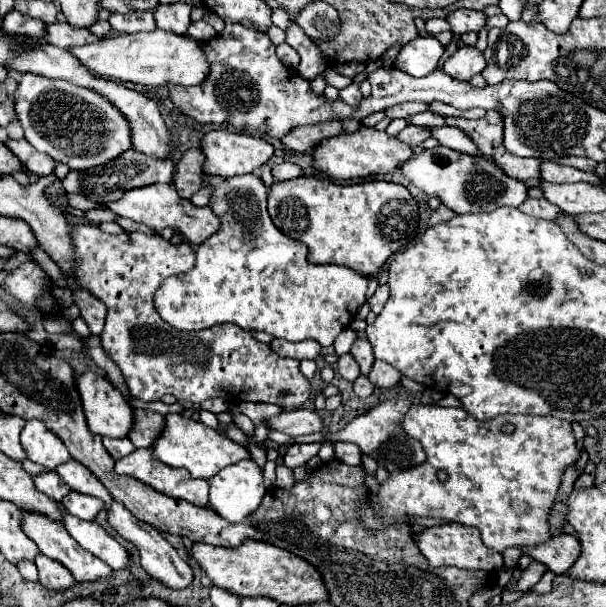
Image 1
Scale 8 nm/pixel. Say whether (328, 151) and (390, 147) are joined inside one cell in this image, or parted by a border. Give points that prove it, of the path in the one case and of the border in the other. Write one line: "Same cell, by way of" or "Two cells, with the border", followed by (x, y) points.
Same cell, by way of (347, 147)

